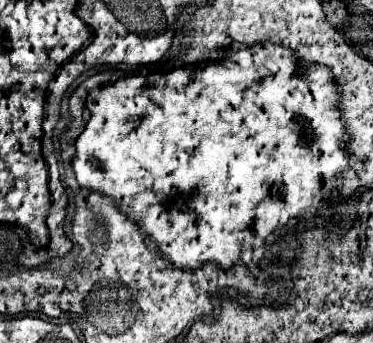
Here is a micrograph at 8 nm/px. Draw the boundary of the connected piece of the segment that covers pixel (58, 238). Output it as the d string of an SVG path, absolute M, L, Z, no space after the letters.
M57 226L57 230L51 232L53 240L51 240L51 246L47 248L47 258L53 258L53 256L63 256L65 252L69 252L71 248L71 242L65 238L61 226Z

